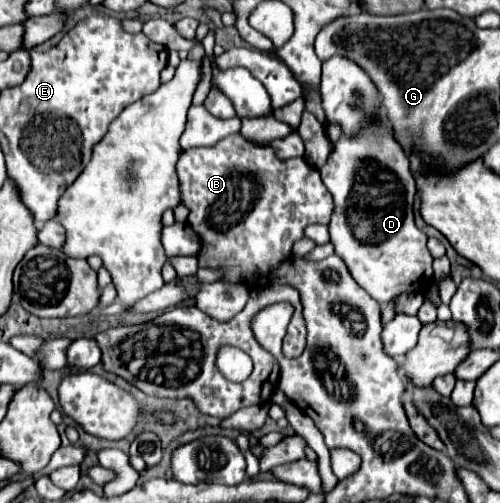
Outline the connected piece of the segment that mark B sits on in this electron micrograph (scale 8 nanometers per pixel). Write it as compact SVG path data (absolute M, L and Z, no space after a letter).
M240 132L238 136L226 136L224 140L220 140L216 146L210 146L210 148L190 148L190 150L184 150L178 158L178 164L176 164L176 170L178 170L178 176L180 176L180 190L182 190L182 204L188 206L190 210L190 216L188 216L188 224L194 228L194 232L202 238L202 252L198 256L198 262L200 262L200 268L226 268L226 276L224 280L246 280L246 282L254 282L254 284L266 284L268 282L268 274L280 264L284 262L286 258L290 258L292 254L292 244L296 240L300 240L304 236L304 228L308 224L314 224L314 222L330 222L330 216L332 216L332 210L334 210L334 202L332 202L332 196L330 192L324 188L322 184L322 178L320 178L320 172L312 166L308 166L308 162L304 158L294 158L294 160L278 160L274 148L270 144L256 144L252 140L246 140Z

